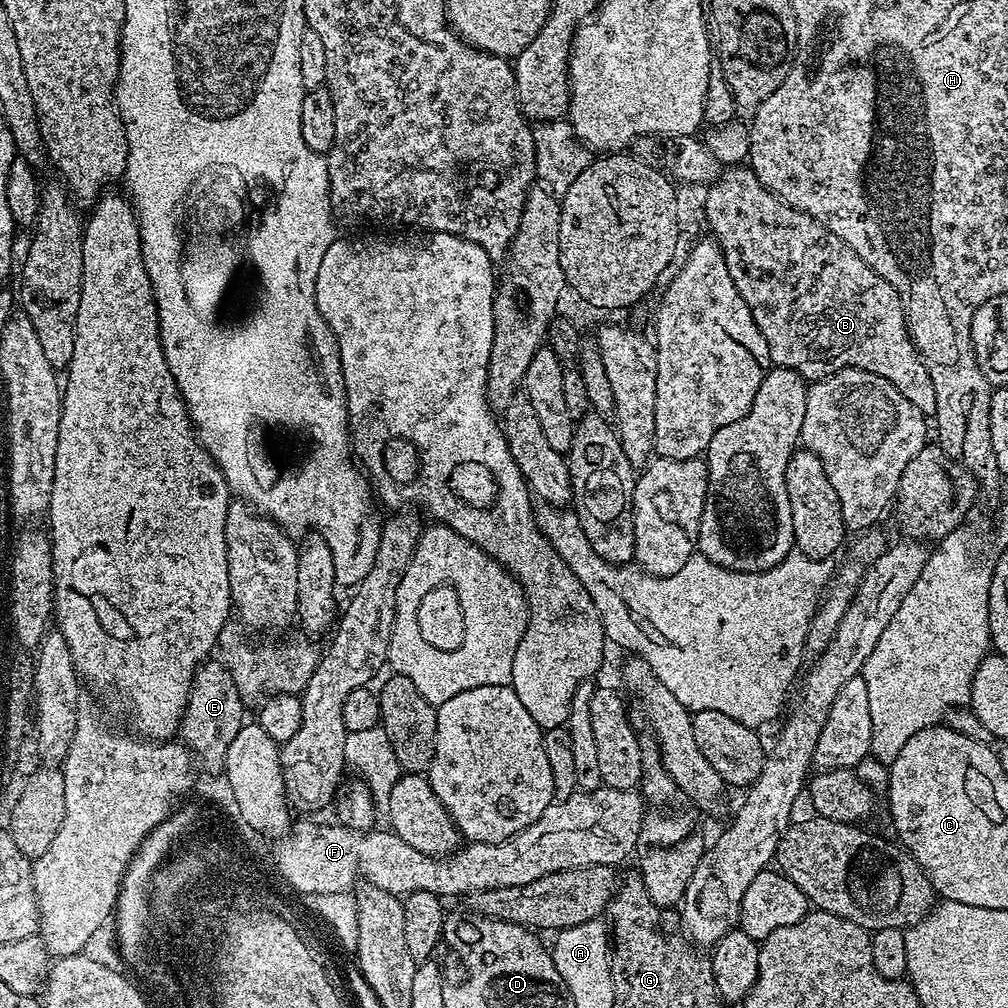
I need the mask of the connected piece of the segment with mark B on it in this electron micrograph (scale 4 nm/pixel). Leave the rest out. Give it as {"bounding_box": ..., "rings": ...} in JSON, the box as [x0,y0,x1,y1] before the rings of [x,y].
{"bounding_box":[704,167,935,418],"rings":[[[729,167],[720,179],[707,189],[707,192],[708,197],[704,200],[704,216],[708,219],[709,230],[713,232],[709,233],[720,245],[722,254],[726,258],[726,268],[730,270],[730,278],[734,278],[734,286],[738,286],[738,294],[742,294],[742,298],[746,298],[746,302],[750,306],[750,314],[754,318],[758,330],[762,330],[762,338],[766,338],[766,346],[770,346],[770,358],[775,367],[794,370],[798,374],[802,374],[802,378],[809,382],[825,380],[827,376],[832,376],[844,368],[861,368],[870,374],[878,374],[878,378],[886,378],[886,382],[890,382],[890,386],[894,386],[894,390],[898,390],[898,394],[902,394],[902,398],[906,398],[906,402],[914,402],[914,406],[918,406],[918,410],[925,418],[935,417],[934,382],[930,382],[930,374],[922,362],[920,352],[914,346],[912,335],[908,332],[908,320],[904,316],[900,296],[894,290],[894,286],[890,282],[886,282],[886,278],[882,278],[873,268],[866,266],[866,262],[862,262],[862,258],[858,258],[858,254],[854,254],[854,250],[850,250],[850,246],[846,246],[846,242],[842,242],[842,238],[838,238],[838,234],[830,234],[830,230],[826,230],[826,226],[822,226],[814,218],[810,218],[810,214],[790,206],[784,200],[779,200],[752,173],[751,167]]]}

